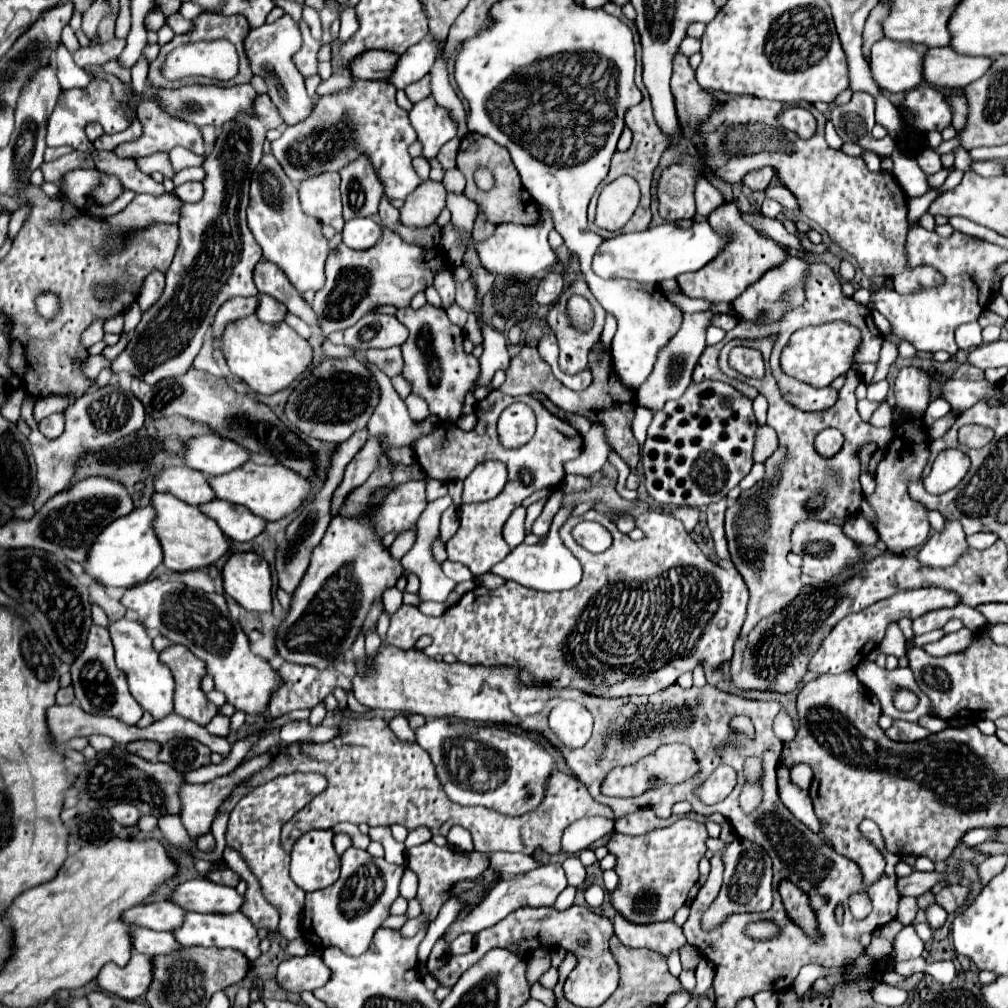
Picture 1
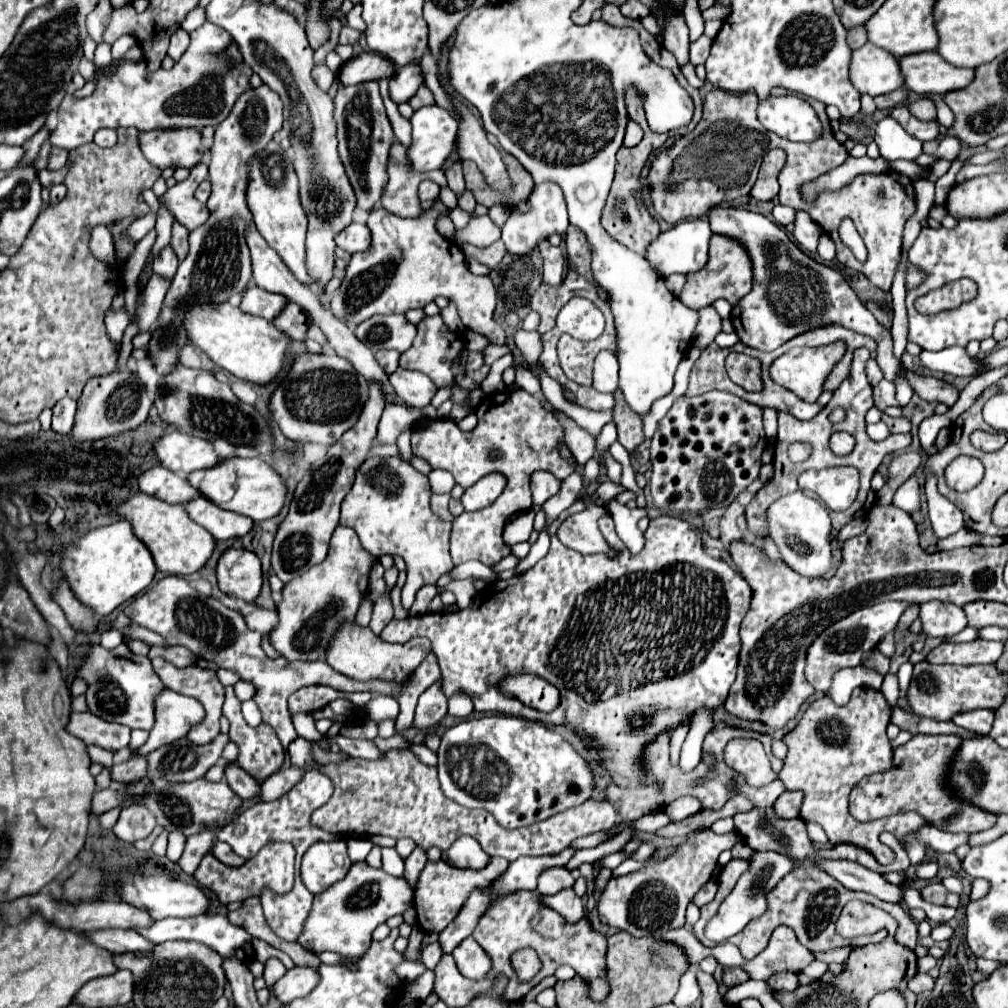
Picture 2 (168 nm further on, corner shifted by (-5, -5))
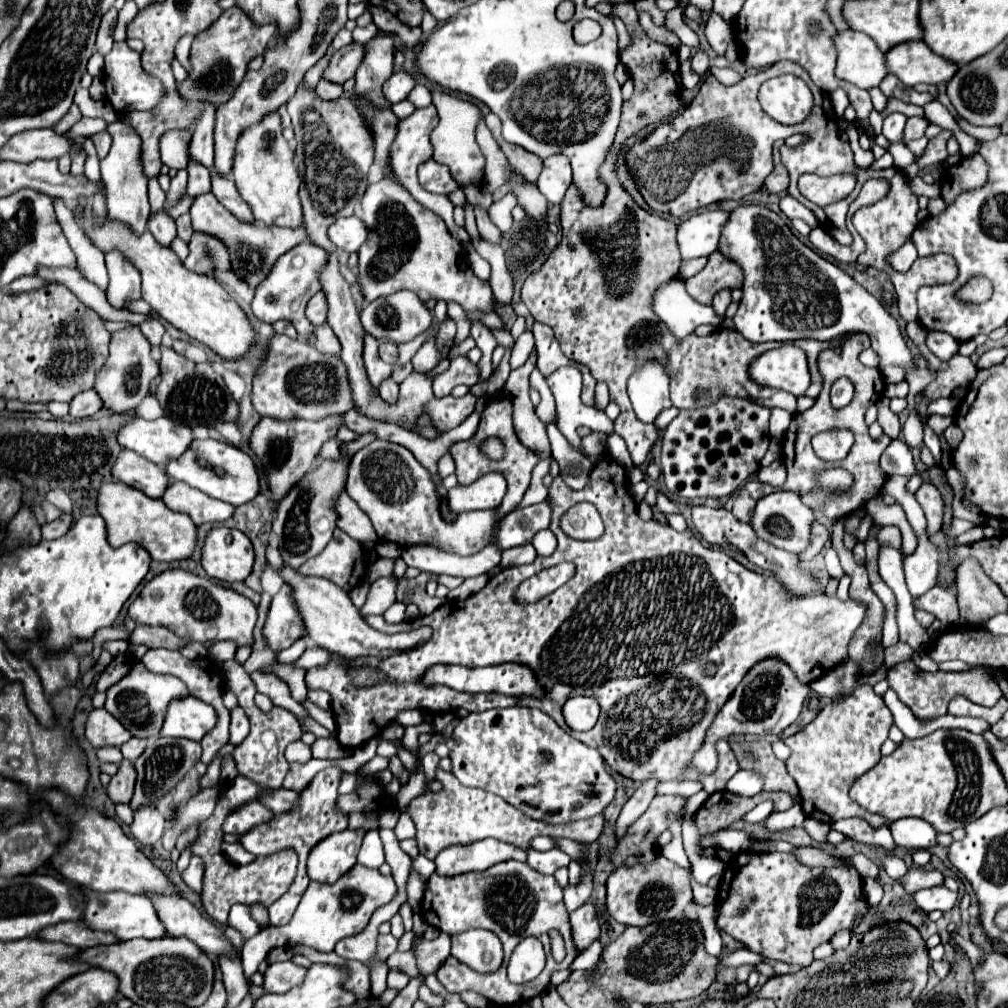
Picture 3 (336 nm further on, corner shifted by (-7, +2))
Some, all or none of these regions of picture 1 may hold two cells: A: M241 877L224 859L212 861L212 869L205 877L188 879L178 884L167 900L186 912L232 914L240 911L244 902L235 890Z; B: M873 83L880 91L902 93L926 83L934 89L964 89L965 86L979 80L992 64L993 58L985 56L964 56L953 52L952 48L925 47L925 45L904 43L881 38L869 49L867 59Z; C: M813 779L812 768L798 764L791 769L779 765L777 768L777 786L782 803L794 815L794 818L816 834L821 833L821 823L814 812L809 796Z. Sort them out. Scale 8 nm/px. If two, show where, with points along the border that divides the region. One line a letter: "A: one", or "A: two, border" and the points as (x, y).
A: two, border (204, 877), (213, 883), (228, 885), (234, 888)
B: two, border (927, 47), (920, 61), (920, 74), (923, 82)
C: two, border (789, 769), (789, 779), (802, 789), (808, 790)

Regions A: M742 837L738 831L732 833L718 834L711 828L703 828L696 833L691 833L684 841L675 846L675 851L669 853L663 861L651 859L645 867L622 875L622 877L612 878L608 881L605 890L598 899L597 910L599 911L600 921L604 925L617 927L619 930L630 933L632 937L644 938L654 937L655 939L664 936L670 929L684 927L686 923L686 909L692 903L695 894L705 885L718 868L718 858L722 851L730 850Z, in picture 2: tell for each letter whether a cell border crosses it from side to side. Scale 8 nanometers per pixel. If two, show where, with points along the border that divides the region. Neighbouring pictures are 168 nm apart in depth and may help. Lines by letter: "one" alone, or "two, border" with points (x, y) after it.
A: one

